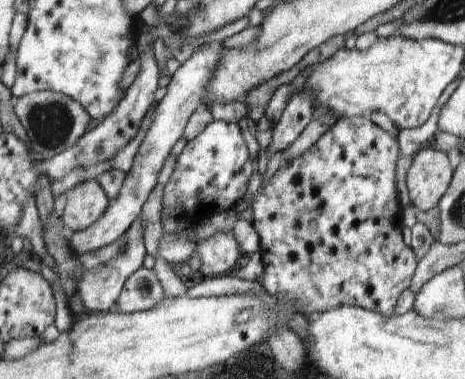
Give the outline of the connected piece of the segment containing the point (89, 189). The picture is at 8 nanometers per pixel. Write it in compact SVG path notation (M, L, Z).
M97 179L82 181L65 195L67 202L59 223L69 234L86 230L108 208L109 198Z

